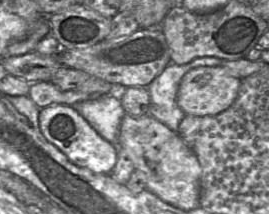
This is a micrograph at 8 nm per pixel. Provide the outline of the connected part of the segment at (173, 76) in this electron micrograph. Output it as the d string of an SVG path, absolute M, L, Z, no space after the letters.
M198 57L184 65L169 63L163 72L146 87L150 95L149 114L172 131L177 132L185 116L176 101L182 77L193 68L222 64L223 60L217 57Z

